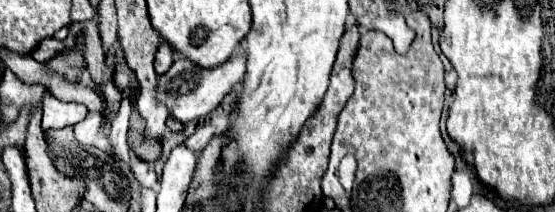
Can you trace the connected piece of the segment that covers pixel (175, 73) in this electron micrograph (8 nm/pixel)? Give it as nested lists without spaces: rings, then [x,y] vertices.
[[[237,50],[227,62],[223,62],[215,68],[203,70],[201,66],[195,66],[195,62],[183,58],[183,56],[175,56],[175,62],[169,68],[169,72],[159,78],[157,98],[169,108],[169,114],[175,116],[179,122],[189,122],[189,120],[207,116],[221,104],[221,100],[233,90],[235,84],[243,82],[245,62],[247,62],[245,58],[247,58],[247,54],[243,50]]]

